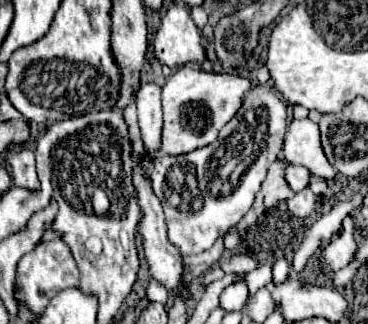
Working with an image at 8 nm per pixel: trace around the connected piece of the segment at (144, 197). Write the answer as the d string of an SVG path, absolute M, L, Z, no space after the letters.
M144 157L142 165L140 167L134 167L134 181L136 181L136 189L138 189L138 205L144 209L144 217L140 221L140 235L144 239L144 253L146 253L146 261L150 265L150 273L154 279L158 279L166 289L168 293L176 293L178 285L182 283L182 273L184 273L184 265L182 265L182 255L180 251L168 241L166 237L166 223L164 223L164 213L162 213L162 207L160 207L160 201L156 199L156 195L152 193L152 189L148 187L144 175L142 175L142 169L148 169L150 167L150 161L148 157Z

